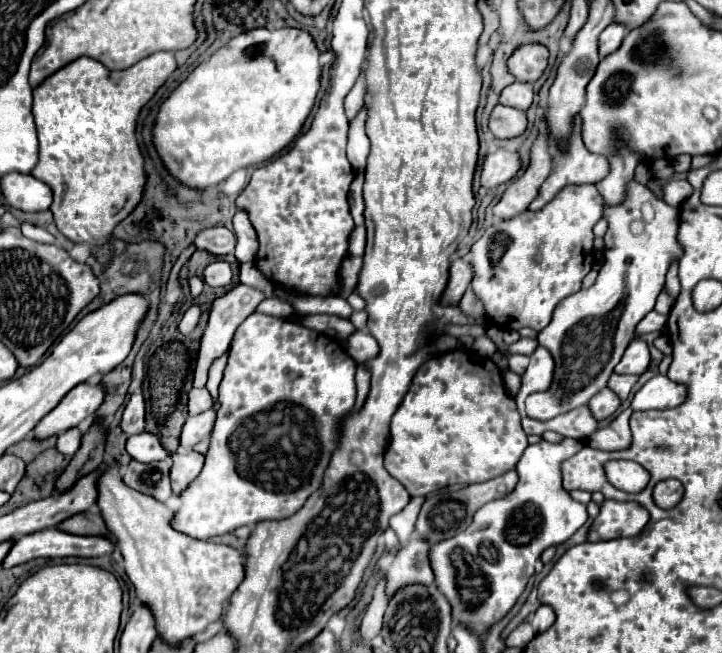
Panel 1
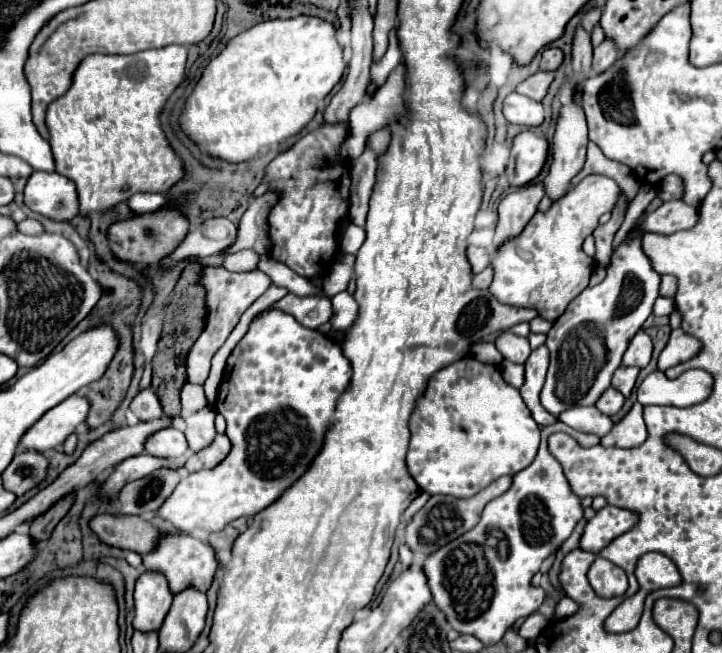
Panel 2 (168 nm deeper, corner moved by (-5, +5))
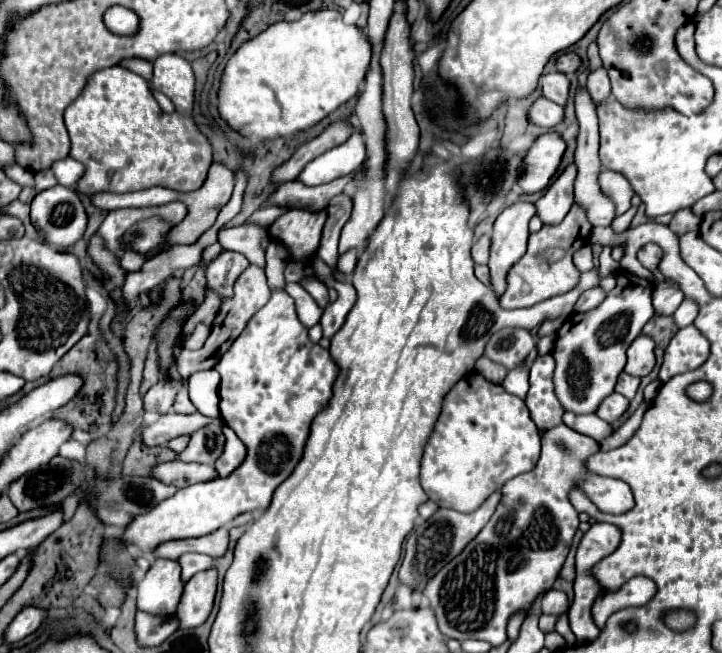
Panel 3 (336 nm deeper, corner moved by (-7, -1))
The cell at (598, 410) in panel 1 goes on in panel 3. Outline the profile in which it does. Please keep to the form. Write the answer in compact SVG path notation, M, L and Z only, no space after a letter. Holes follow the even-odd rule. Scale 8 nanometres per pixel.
M612 393L600 403L596 415L608 423L614 423L626 409L628 409L628 399L624 399L624 395L620 393Z

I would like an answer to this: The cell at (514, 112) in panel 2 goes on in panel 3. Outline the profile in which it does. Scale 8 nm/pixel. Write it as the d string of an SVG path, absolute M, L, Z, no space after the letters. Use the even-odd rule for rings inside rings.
M540 97L532 107L530 107L530 121L540 125L540 127L554 127L564 119L564 107L552 103L550 99Z

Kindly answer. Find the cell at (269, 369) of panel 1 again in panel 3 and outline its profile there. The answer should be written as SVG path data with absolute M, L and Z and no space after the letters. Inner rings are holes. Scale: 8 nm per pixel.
M286 291L270 293L272 293L270 301L250 319L248 327L240 333L240 337L232 343L232 347L220 357L220 361L214 367L220 373L220 417L246 445L248 449L246 461L232 475L178 489L176 495L168 497L152 511L134 517L120 537L120 541L126 547L136 547L142 553L150 555L160 543L174 539L204 537L228 525L240 513L264 511L270 505L276 487L282 481L286 481L292 469L298 465L304 451L304 443L310 433L310 423L316 417L316 413L322 411L322 407L326 407L326 403L330 401L332 383L338 375L338 369L328 349L310 341L308 329L304 329L296 315L292 297Z

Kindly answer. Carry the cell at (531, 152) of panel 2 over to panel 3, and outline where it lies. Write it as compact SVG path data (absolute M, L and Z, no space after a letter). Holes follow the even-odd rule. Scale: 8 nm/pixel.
M554 131L544 133L536 139L536 143L530 147L530 151L524 157L524 173L518 179L518 185L524 193L536 193L542 191L552 175L556 173L562 155L564 155L566 143L562 137Z

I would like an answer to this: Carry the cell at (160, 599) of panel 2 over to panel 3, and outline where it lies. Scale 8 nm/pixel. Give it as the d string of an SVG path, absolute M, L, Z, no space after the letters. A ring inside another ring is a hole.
M156 559L144 579L136 585L138 609L170 617L176 613L182 589L184 583L180 577L180 563L172 559Z

